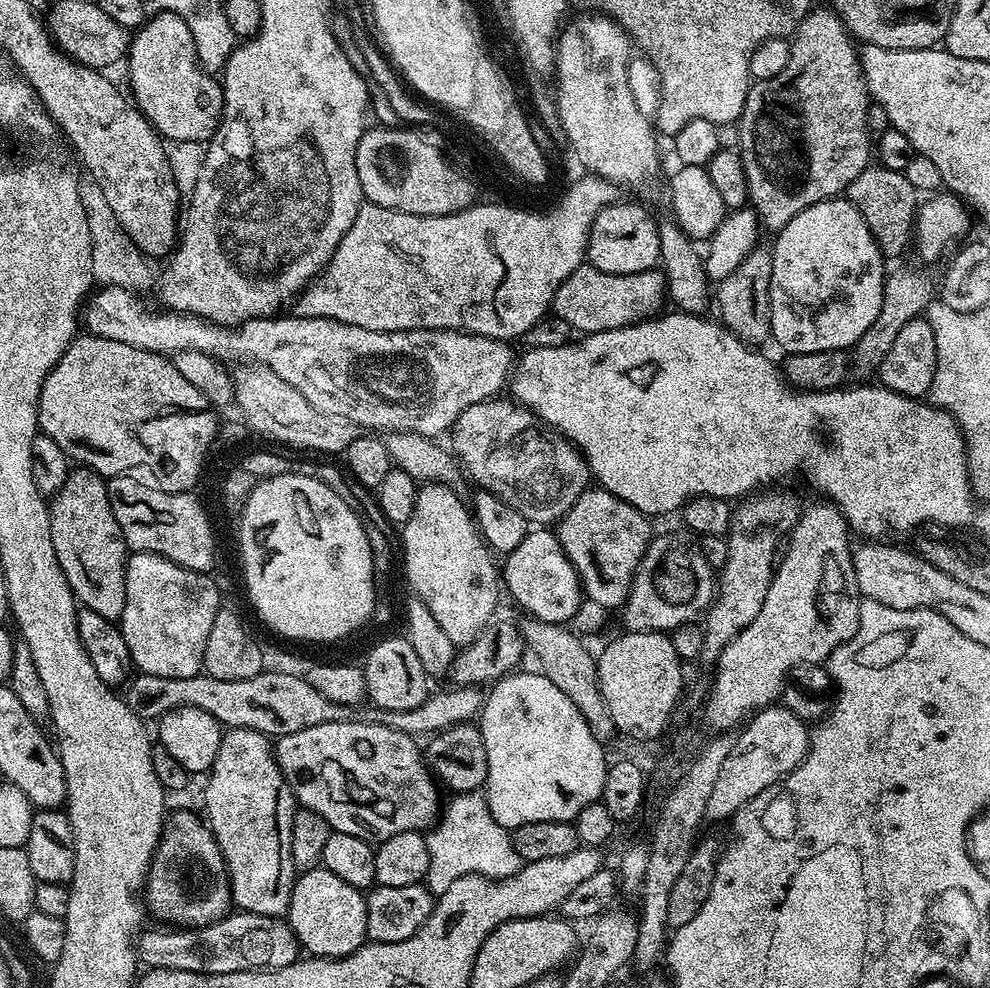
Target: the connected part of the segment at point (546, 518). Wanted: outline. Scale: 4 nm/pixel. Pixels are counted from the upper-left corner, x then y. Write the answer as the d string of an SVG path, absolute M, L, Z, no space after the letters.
M493 398L471 404L457 417L450 429L451 451L462 465L463 471L467 475L469 472L473 482L480 484L476 486L483 491L492 492L502 502L506 502L506 506L514 506L514 510L518 510L518 514L522 514L533 525L555 525L557 520L564 517L566 510L574 506L574 502L582 495L585 488L589 487L588 464L568 439L561 436L555 428L549 428L529 408L511 398L500 399L504 398Z

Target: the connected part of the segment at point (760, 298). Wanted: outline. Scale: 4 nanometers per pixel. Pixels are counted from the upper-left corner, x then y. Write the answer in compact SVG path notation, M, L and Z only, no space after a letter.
M757 246L725 280L714 288L714 308L720 311L719 323L729 328L745 344L760 346L771 337L770 326L770 274L772 253L767 247Z

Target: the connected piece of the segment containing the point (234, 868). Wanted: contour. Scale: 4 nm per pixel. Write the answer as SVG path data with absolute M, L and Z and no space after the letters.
M229 728L220 737L218 754L207 773L208 789L204 792L206 823L224 856L228 869L228 885L232 887L232 903L241 912L263 916L287 917L292 885L298 875L290 858L290 822L297 810L292 787L286 782L276 761L274 744L258 730Z

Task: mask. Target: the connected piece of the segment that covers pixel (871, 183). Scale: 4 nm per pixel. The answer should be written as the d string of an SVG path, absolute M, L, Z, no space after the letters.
M869 166L850 182L846 198L866 218L866 226L870 226L870 234L880 247L880 252L889 261L896 260L903 254L914 240L914 221L918 207L918 193L910 181L898 170L886 170L879 166Z

